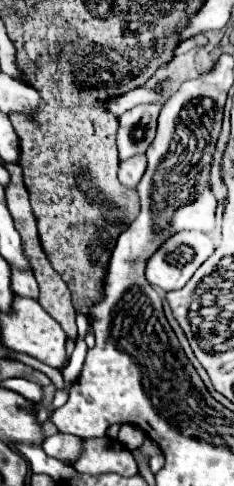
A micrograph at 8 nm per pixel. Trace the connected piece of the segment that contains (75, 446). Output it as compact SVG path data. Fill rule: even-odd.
M57 432L55 436L51 436L43 442L43 450L49 456L53 456L65 464L73 464L77 460L77 454L81 452L81 442L77 436Z

